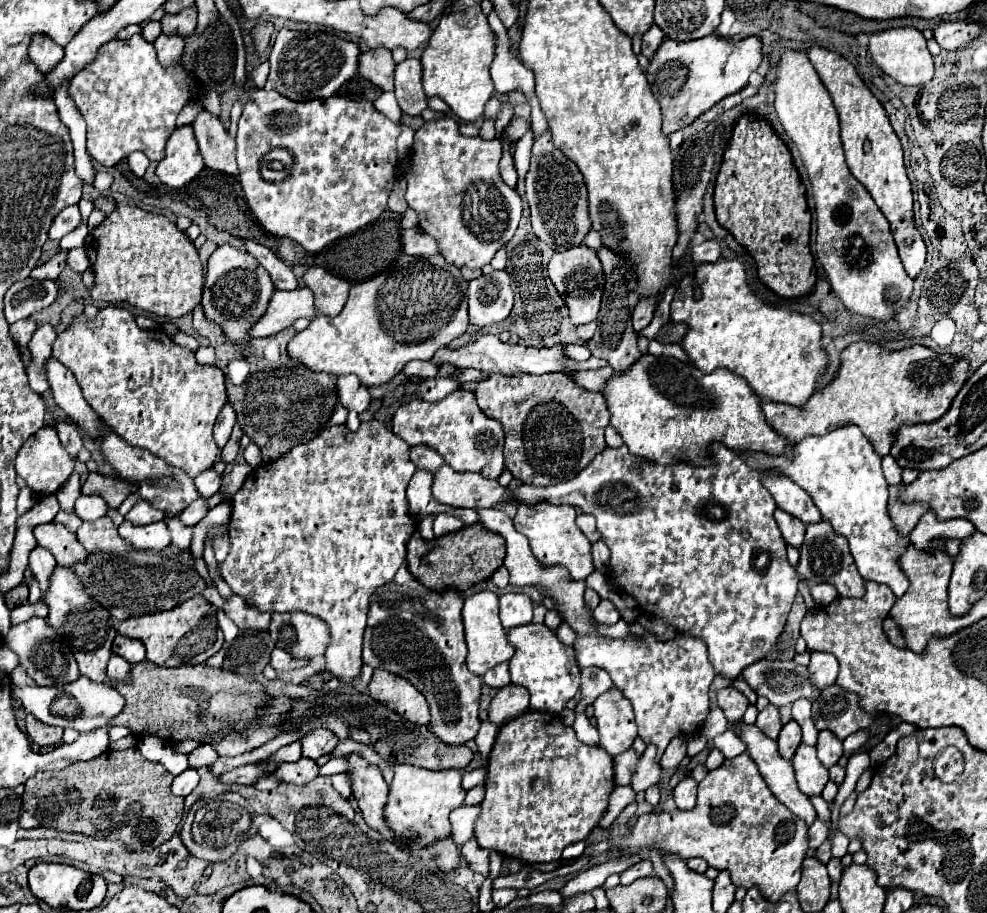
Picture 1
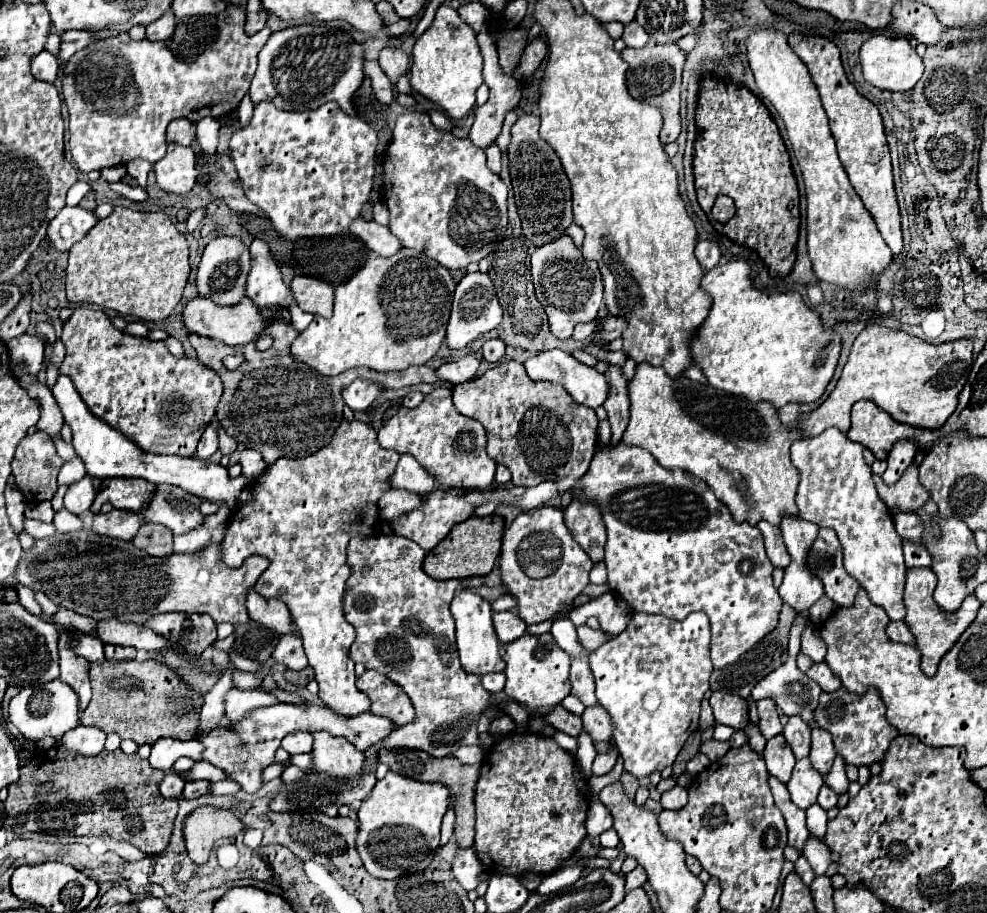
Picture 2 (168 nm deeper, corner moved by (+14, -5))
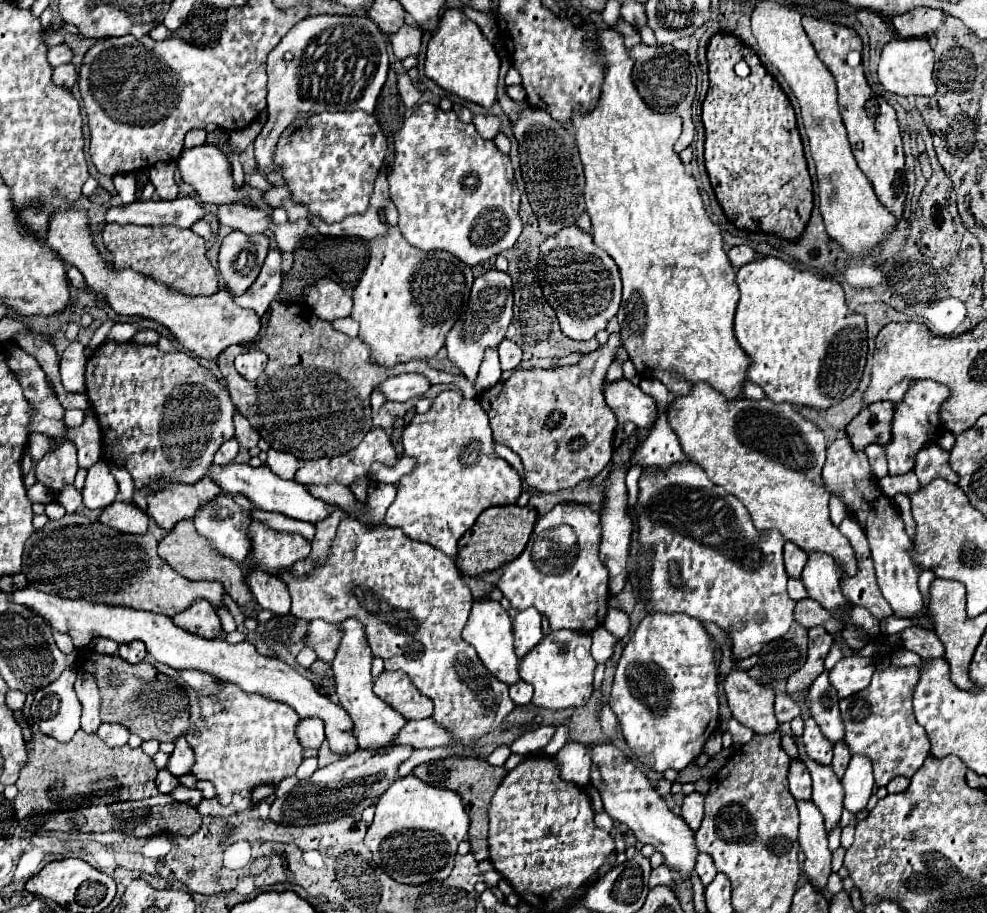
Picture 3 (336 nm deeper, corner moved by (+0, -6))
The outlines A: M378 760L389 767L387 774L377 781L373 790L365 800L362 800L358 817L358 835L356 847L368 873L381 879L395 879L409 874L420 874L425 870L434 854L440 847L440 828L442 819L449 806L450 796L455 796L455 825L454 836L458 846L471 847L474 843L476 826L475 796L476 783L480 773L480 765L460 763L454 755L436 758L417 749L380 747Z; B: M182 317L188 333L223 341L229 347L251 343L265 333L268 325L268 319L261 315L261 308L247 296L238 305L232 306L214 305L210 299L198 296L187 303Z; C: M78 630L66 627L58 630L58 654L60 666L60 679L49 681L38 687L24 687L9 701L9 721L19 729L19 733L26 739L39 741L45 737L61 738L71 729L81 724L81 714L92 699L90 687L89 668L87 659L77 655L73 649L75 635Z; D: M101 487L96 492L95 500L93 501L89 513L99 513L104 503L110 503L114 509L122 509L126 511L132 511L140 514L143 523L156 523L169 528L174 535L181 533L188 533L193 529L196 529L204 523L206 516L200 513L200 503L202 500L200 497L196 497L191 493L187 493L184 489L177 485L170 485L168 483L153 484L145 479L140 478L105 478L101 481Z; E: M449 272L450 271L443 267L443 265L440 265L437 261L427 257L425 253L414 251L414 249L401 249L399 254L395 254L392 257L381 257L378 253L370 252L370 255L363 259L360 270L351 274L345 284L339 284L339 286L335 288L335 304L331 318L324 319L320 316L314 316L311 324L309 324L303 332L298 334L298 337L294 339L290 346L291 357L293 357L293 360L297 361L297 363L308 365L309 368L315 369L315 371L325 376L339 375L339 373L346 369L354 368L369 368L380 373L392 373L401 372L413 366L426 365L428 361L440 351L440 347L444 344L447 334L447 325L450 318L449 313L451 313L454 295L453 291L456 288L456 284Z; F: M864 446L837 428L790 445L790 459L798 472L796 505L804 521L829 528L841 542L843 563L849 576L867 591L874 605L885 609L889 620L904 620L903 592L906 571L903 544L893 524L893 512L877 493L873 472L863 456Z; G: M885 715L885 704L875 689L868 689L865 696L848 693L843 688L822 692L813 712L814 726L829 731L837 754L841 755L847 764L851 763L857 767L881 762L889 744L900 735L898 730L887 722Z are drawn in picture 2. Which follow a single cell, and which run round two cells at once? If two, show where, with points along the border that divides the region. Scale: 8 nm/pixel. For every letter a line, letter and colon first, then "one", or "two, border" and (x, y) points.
A: two, border (389, 770), (415, 780), (440, 782), (451, 794)
B: one
C: two, border (59, 679), (65, 682), (76, 694), (81, 711)
D: two, border (156, 484), (147, 502), (139, 510), (140, 513)
E: one
F: one
G: one

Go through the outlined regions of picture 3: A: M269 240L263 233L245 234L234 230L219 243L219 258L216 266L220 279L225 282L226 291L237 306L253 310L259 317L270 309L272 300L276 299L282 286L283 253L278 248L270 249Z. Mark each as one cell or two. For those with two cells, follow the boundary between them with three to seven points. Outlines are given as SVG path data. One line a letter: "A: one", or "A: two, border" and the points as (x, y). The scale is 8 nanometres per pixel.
A: two, border (269, 248), (258, 276), (245, 291), (236, 294), (228, 287), (226, 288)

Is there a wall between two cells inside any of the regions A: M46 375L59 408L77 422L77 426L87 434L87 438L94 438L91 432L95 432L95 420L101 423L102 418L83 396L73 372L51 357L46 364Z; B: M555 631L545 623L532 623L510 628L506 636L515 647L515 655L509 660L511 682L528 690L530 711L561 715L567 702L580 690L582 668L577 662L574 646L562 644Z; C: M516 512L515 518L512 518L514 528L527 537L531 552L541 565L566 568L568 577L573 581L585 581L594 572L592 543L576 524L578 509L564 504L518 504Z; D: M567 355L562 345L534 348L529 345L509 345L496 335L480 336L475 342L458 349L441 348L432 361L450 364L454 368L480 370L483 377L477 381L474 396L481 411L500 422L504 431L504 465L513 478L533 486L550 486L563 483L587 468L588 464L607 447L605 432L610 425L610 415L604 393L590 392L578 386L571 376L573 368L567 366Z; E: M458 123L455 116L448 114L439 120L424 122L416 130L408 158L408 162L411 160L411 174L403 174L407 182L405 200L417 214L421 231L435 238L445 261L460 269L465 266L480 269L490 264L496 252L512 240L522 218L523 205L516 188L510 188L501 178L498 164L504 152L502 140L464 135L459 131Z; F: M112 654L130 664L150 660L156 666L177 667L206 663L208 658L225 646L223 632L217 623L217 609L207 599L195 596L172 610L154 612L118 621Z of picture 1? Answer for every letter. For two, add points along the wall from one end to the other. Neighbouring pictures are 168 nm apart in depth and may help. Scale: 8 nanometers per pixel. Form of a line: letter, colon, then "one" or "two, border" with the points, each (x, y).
A: one
B: one
C: one
D: two, border (483, 376), (495, 372), (508, 374), (520, 370), (534, 374), (559, 372), (570, 377)
E: one
F: two, border (118, 635), (126, 635), (137, 639), (144, 647), (146, 658)

